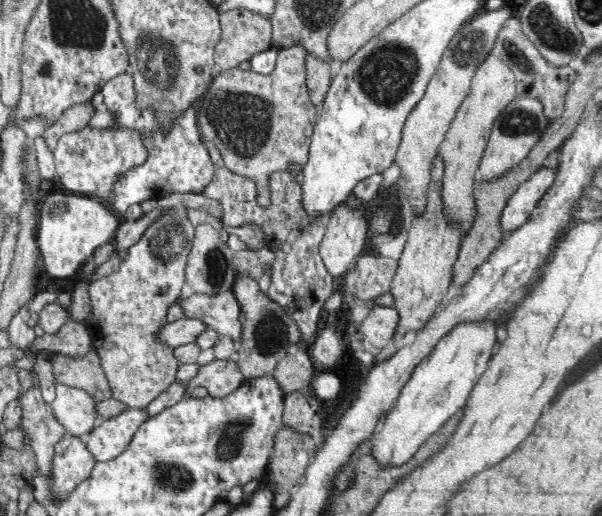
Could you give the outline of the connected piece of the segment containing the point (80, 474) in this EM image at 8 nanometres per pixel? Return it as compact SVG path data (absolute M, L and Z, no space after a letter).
M68 435L55 448L51 492L56 498L66 499L74 488L90 477L96 463L94 454L88 450L84 438Z

